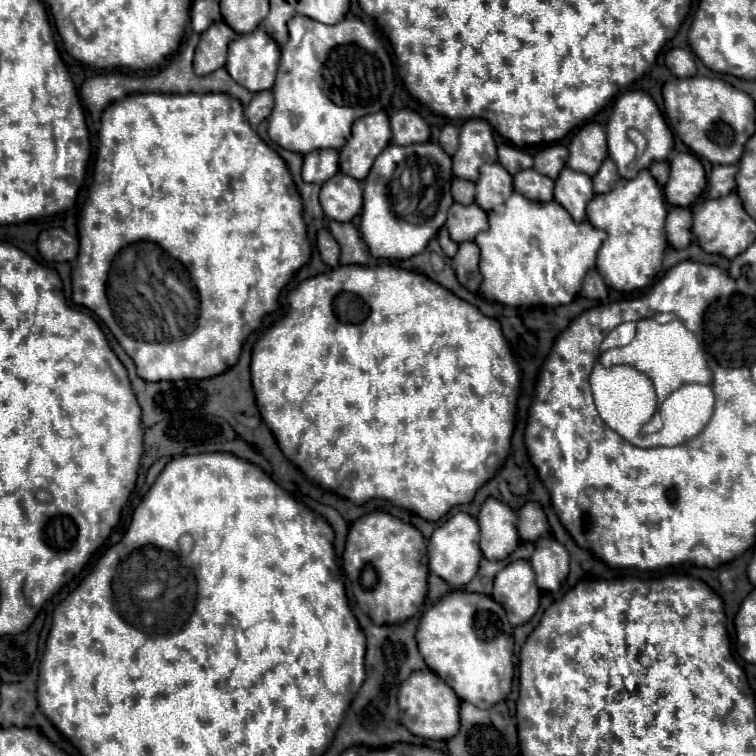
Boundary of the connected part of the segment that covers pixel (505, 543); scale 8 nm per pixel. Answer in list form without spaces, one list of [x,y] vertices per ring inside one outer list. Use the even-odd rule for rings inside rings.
[[[487,498],[477,516],[481,528],[481,550],[487,560],[505,560],[517,546],[517,514],[503,502]]]

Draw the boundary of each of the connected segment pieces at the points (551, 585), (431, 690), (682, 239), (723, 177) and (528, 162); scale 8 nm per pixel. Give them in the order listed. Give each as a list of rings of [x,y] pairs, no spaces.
[[[541,538],[531,556],[535,582],[545,592],[559,592],[569,574],[569,552],[555,538]]]
[[[431,670],[413,672],[405,684],[399,688],[399,710],[401,724],[411,730],[415,736],[431,738],[431,740],[449,740],[457,734],[459,728],[459,704],[457,694]]]
[[[671,208],[665,221],[668,243],[675,250],[683,250],[691,244],[691,210],[689,208]]]
[[[713,166],[709,178],[709,198],[721,198],[735,190],[737,166]]]
[[[503,144],[503,146],[499,146],[499,164],[513,176],[519,170],[531,168],[533,166],[533,156],[515,148],[515,146]]]

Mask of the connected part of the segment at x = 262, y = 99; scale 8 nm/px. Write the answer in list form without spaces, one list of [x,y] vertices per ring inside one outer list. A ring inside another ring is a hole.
[[[263,90],[253,96],[251,104],[245,108],[245,116],[247,116],[249,124],[255,128],[265,118],[269,118],[271,110],[273,110],[273,94],[271,94],[271,90]]]

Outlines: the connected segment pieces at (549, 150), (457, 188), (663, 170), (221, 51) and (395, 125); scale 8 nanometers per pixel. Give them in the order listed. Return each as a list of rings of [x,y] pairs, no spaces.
[[[549,144],[535,154],[535,166],[533,168],[555,180],[557,172],[561,172],[561,168],[565,168],[567,156],[569,156],[569,152],[563,144]]]
[[[455,178],[451,192],[453,192],[455,202],[459,202],[459,204],[473,204],[475,202],[475,184],[469,180]]]
[[[657,162],[649,168],[649,172],[653,172],[653,178],[657,180],[657,184],[665,186],[665,180],[669,178],[669,162]]]
[[[217,24],[209,26],[201,34],[201,40],[199,40],[197,50],[195,50],[195,60],[193,60],[193,68],[199,76],[205,76],[205,74],[215,72],[217,68],[225,66],[229,40],[231,38],[225,36]]]
[[[403,108],[391,116],[391,130],[393,130],[393,142],[399,146],[427,142],[431,134],[427,122],[415,110],[409,108]]]

